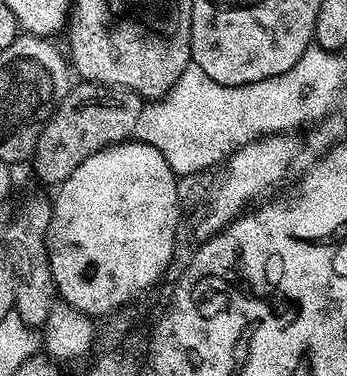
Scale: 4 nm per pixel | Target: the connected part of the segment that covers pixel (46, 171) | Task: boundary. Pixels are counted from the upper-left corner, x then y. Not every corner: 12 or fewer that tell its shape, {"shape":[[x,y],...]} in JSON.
{"shape":[[87,81],[37,135],[51,188],[133,139],[144,99]]}

